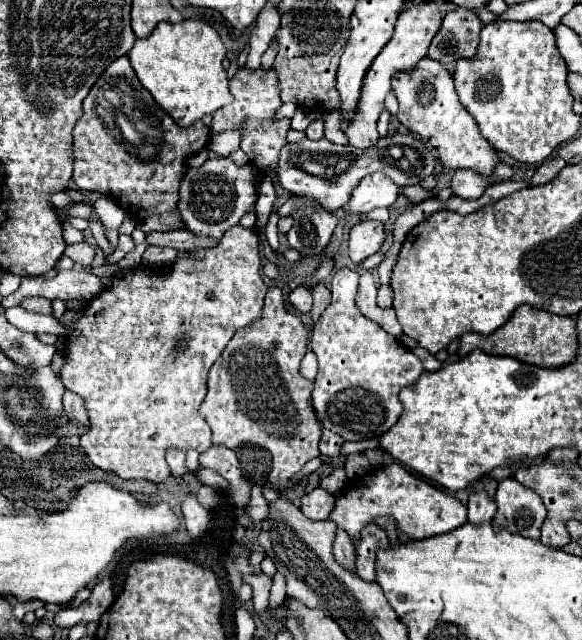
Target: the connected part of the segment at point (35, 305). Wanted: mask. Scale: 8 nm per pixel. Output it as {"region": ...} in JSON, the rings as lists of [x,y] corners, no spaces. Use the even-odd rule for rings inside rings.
{"region":[[[42,297],[24,299],[20,307],[26,309],[26,311],[30,311],[30,313],[40,313],[40,315],[50,315],[50,317],[54,317],[54,309],[52,309],[50,301],[48,301],[48,299],[42,299]]]}

